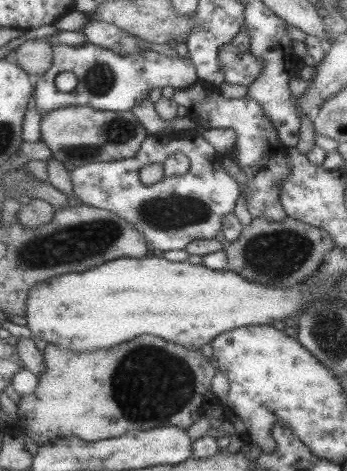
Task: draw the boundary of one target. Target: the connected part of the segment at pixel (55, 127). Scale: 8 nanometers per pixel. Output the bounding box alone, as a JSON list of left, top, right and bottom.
[39,106,148,171]

